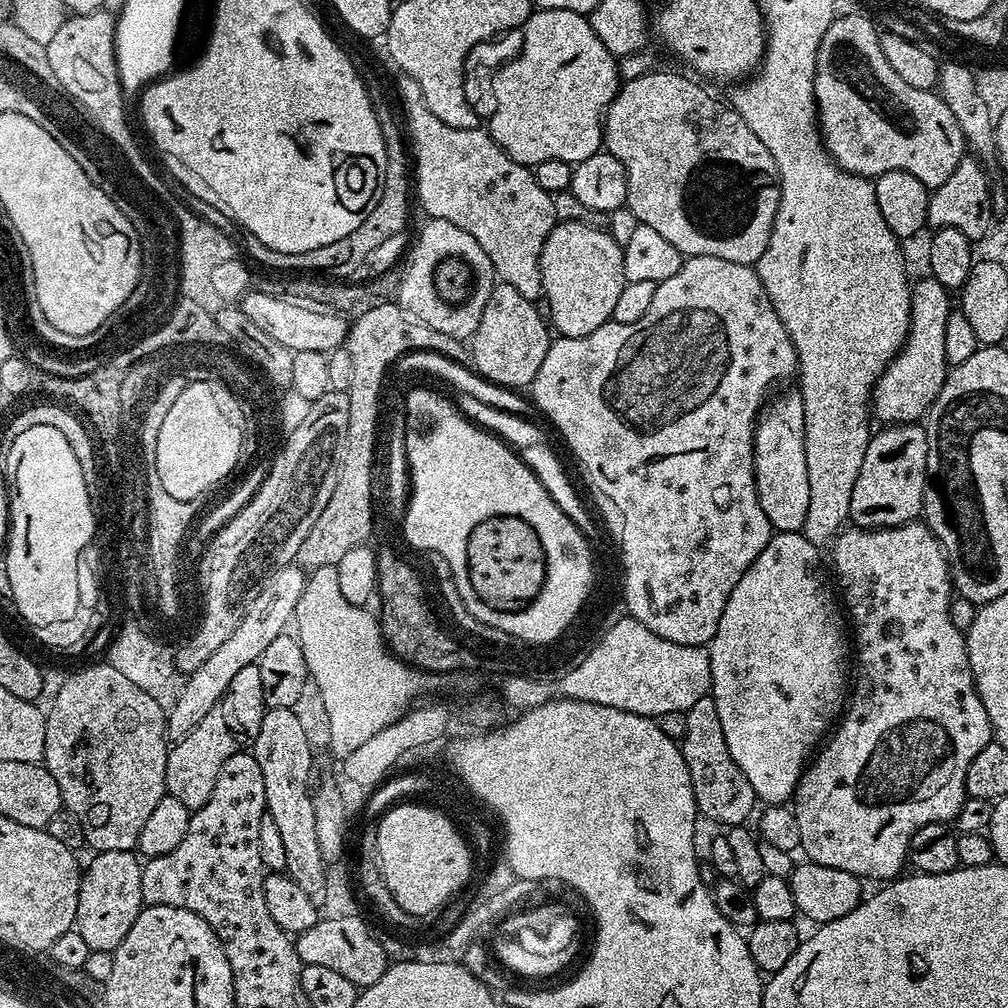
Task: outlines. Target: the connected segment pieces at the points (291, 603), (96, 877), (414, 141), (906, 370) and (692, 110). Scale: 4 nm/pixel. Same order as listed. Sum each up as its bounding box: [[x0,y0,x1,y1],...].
[[166,562,305,742],[74,851,142,953],[399,75,558,302],[871,278,950,425],[603,70,780,266]]

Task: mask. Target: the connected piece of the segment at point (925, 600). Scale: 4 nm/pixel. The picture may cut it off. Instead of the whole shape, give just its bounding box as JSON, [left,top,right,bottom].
[794,523,994,882]

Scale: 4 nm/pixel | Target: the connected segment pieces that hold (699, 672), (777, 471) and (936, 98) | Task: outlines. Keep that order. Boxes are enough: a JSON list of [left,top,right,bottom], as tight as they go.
[[558,614,712,718],[752,391,810,532],[814,11,966,190]]

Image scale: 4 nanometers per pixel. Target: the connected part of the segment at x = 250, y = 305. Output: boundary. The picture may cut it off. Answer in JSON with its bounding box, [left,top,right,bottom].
[239,290,349,353]

